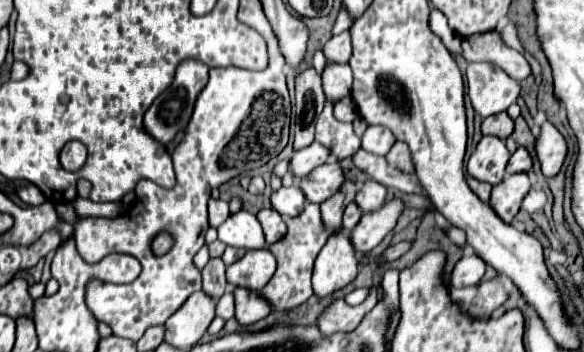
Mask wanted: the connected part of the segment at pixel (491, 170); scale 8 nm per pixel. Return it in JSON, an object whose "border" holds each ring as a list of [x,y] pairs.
{"border":[[[483,137],[477,143],[473,155],[469,157],[467,173],[477,181],[483,181],[495,187],[503,181],[503,173],[509,157],[511,153],[507,151],[505,143],[499,137]]]}

